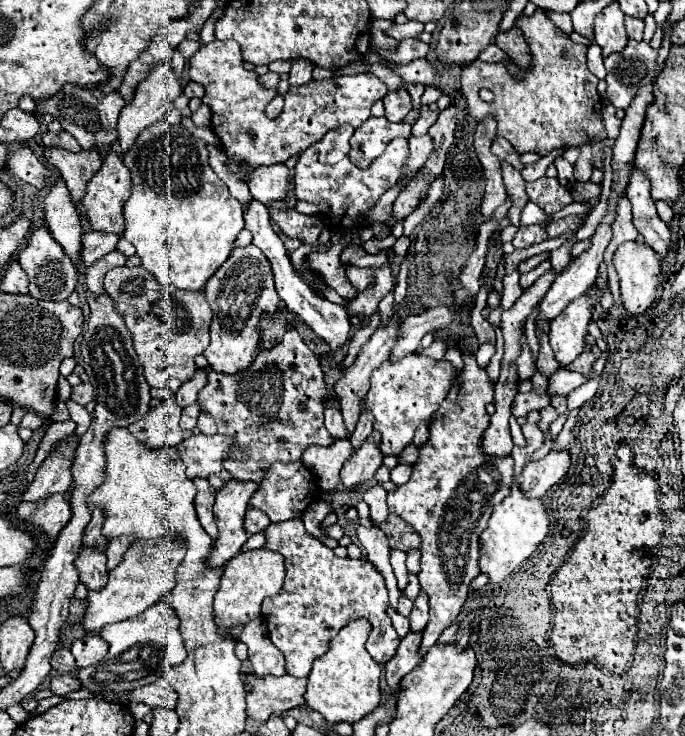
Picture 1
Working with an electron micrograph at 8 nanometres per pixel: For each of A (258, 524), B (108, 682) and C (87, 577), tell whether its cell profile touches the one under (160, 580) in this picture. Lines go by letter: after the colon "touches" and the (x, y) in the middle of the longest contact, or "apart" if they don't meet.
A: apart
B: touches (134, 615)
C: touches (103, 586)

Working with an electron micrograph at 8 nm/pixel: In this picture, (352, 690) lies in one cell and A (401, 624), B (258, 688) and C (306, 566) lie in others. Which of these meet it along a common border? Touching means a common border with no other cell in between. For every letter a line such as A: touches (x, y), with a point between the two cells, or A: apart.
A: apart
B: touches (304, 691)
C: touches (364, 645)

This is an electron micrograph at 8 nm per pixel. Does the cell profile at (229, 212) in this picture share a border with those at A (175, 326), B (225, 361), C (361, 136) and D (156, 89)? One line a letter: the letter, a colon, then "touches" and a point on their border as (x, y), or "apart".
A: touches (167, 285)
B: touches (217, 268)
C: apart
D: touches (140, 133)

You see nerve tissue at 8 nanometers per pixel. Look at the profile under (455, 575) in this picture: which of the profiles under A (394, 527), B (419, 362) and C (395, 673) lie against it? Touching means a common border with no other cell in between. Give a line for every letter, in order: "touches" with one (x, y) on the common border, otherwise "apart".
A: touches (410, 526)
B: touches (444, 398)
C: touches (419, 645)

